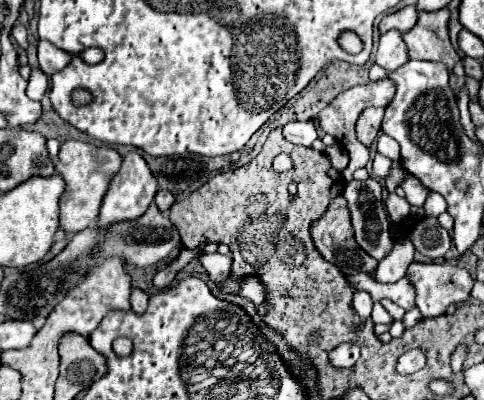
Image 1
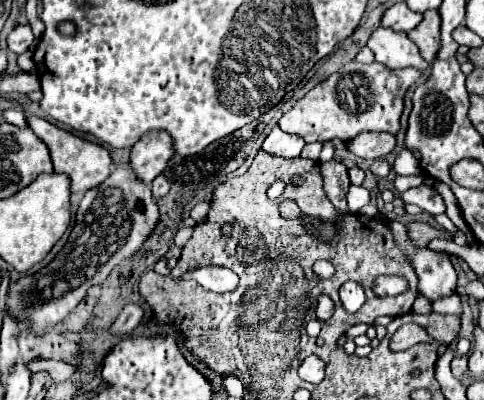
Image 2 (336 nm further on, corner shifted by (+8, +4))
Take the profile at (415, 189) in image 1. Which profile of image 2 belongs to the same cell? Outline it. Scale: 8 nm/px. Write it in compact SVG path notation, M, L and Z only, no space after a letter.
M416 186L416 188L410 188L406 192L400 194L404 202L410 202L410 204L416 204L420 210L428 212L428 214L442 214L446 212L446 206L444 206L444 200L442 196L432 188L432 186Z

